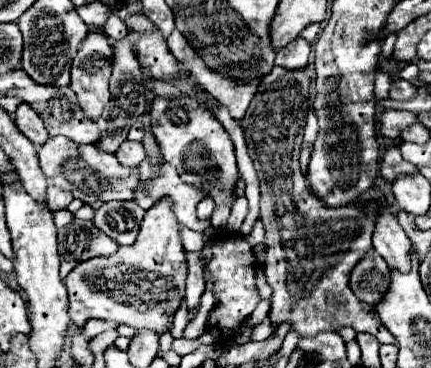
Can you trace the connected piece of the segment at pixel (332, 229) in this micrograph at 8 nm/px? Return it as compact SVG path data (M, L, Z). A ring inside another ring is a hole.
M273 66L273 70L259 82L259 88L241 118L241 128L247 140L249 156L253 158L259 182L261 182L261 220L265 224L265 278L273 288L269 320L273 330L281 324L289 324L291 332L299 332L301 338L311 338L319 332L337 332L339 328L351 326L355 332L369 332L381 344L395 344L395 338L379 322L375 308L357 302L351 286L349 274L353 266L373 248L373 232L377 226L377 216L383 206L379 200L369 200L363 206L343 206L341 210L325 210L313 194L307 190L307 180L299 166L299 152L303 140L303 128L309 112L309 74L307 68L289 70L283 66Z

